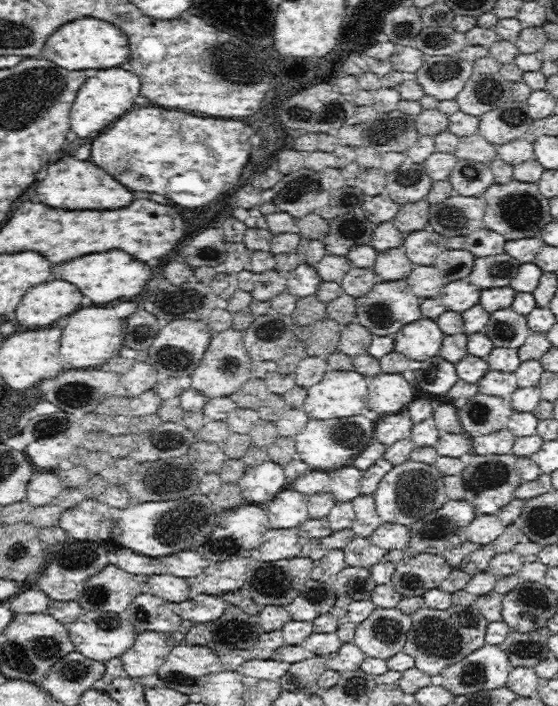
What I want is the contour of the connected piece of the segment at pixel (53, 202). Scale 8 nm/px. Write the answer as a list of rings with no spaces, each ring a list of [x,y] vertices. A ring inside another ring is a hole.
[[[64,156],[56,164],[48,166],[46,178],[38,184],[38,196],[40,202],[66,210],[116,210],[134,200],[134,194],[126,186],[116,182],[92,160],[76,160],[72,156]]]

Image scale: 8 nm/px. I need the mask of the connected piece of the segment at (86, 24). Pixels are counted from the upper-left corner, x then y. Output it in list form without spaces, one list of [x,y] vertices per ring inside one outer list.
[[[78,18],[70,24],[64,24],[58,32],[50,36],[42,50],[44,58],[54,60],[66,70],[86,70],[86,68],[112,68],[120,66],[130,58],[128,38],[118,26],[102,22],[98,18]]]

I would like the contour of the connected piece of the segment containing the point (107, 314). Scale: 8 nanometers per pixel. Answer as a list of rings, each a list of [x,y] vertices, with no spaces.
[[[82,308],[68,316],[68,326],[62,332],[60,340],[60,354],[66,362],[66,368],[90,368],[90,366],[104,365],[111,359],[118,356],[123,348],[122,342],[125,334],[122,334],[124,322],[116,314],[114,308]]]

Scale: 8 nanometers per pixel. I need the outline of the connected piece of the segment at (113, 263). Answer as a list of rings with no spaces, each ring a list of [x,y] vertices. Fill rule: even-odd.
[[[110,250],[110,252],[102,252],[102,254],[86,254],[82,258],[74,258],[72,262],[64,262],[64,264],[54,264],[52,266],[52,276],[58,280],[66,280],[72,282],[80,288],[80,292],[90,298],[94,304],[106,304],[118,298],[132,298],[136,294],[142,292],[142,288],[146,286],[148,278],[152,278],[150,268],[132,258],[130,254],[122,252],[122,250]]]

